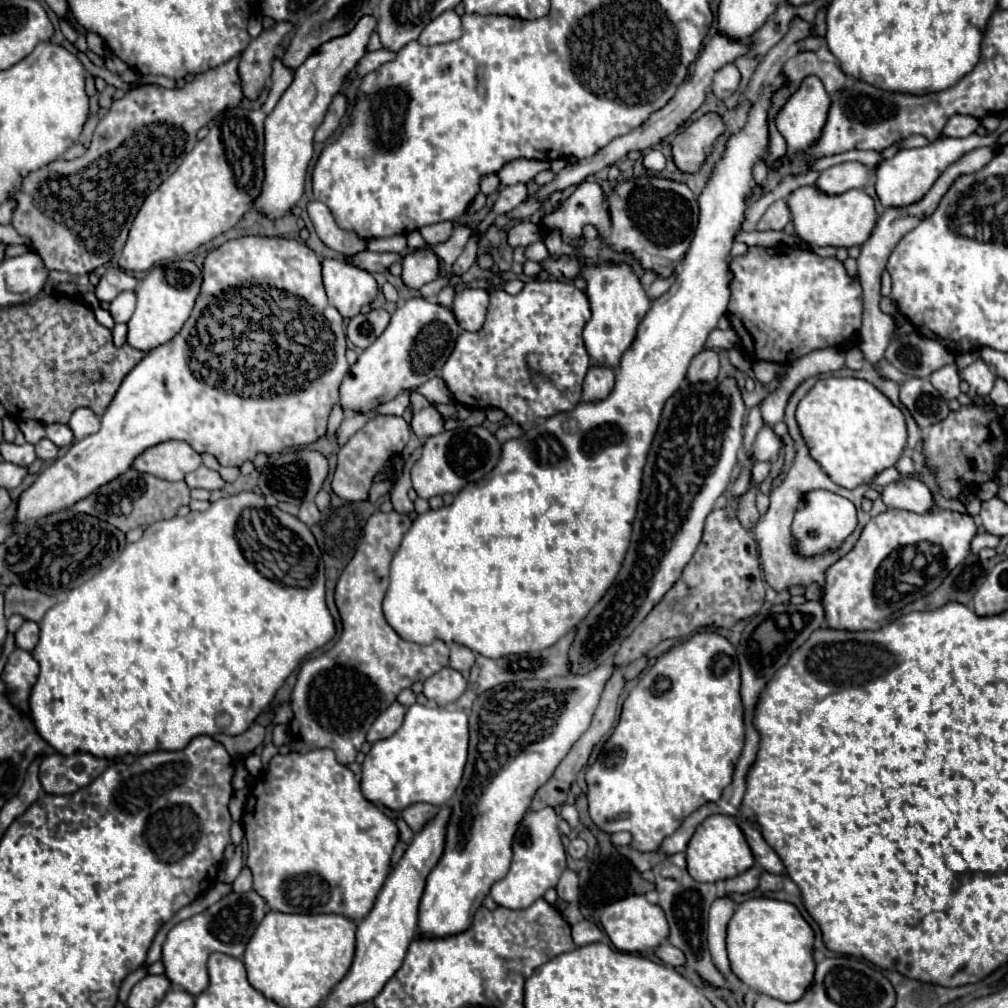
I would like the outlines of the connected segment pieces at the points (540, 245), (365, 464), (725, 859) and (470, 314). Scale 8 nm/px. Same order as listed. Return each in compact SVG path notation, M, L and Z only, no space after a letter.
M537 241L537 243L531 243L531 245L527 247L525 255L527 255L527 259L531 259L531 261L543 261L543 259L549 257L549 251L547 251L547 247L545 247L543 241Z
M377 415L365 423L349 441L341 447L337 469L333 475L333 491L345 501L365 501L369 495L369 487L373 485L373 473L381 469L381 465L393 457L397 457L411 437L411 427L403 417L397 415Z
M711 815L693 833L687 845L687 869L695 881L715 883L719 879L729 879L745 873L755 865L755 857L745 841L745 835L735 817Z
M463 289L455 295L453 313L457 313L457 321L465 331L477 331L485 323L485 313L489 305L487 289Z

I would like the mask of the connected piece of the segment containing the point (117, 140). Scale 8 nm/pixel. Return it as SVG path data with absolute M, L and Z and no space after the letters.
M239 57L227 61L225 65L219 65L217 69L209 69L197 75L183 89L145 85L131 93L125 93L123 99L113 101L109 113L99 121L85 155L73 161L59 157L53 163L31 171L21 181L21 189L9 195L9 199L17 203L11 225L17 229L17 233L33 239L33 247L43 257L47 269L85 275L101 265L107 265L121 253L139 207L143 205L147 195L153 193L195 147L197 131L205 127L219 111L235 107L241 101L243 91L237 75L237 63Z

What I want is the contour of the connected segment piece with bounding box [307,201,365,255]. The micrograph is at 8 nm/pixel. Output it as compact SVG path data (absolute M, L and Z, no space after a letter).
M311 201L307 205L307 213L309 213L309 219L319 235L319 239L331 247L333 251L337 253L345 253L345 255L351 255L351 253L357 253L361 249L365 249L365 239L357 237L353 231L345 231L341 229L329 207L325 203L319 203L319 201Z

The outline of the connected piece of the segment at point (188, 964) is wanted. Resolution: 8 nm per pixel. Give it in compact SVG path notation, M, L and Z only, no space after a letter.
M257 891L229 893L225 899L219 899L203 913L197 913L191 919L177 923L163 943L163 965L169 981L191 995L199 995L201 991L205 991L209 985L207 975L209 955L221 951L221 953L235 953L235 957L239 959L257 925L267 915L267 911L269 911L267 903Z

